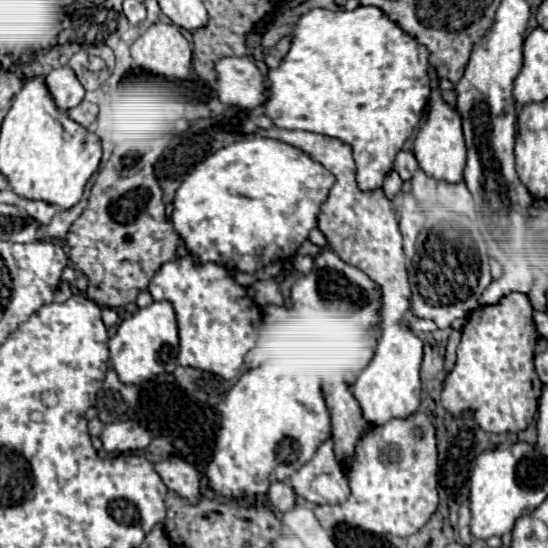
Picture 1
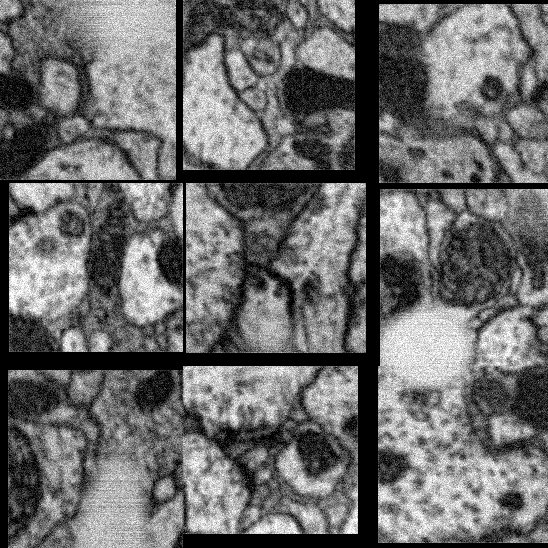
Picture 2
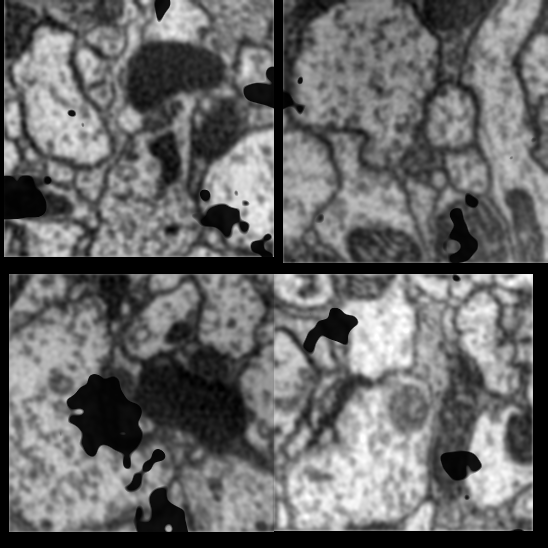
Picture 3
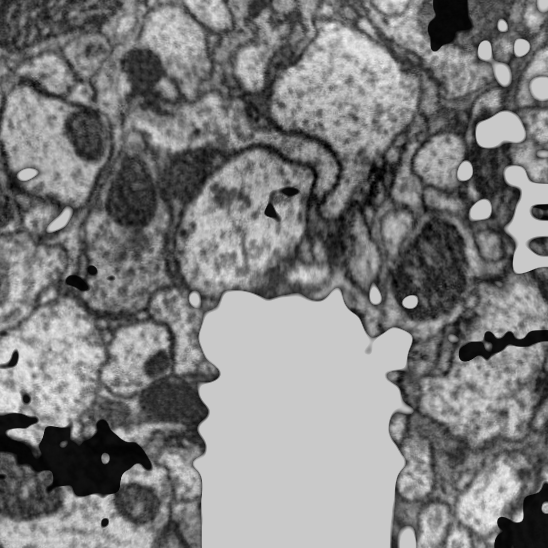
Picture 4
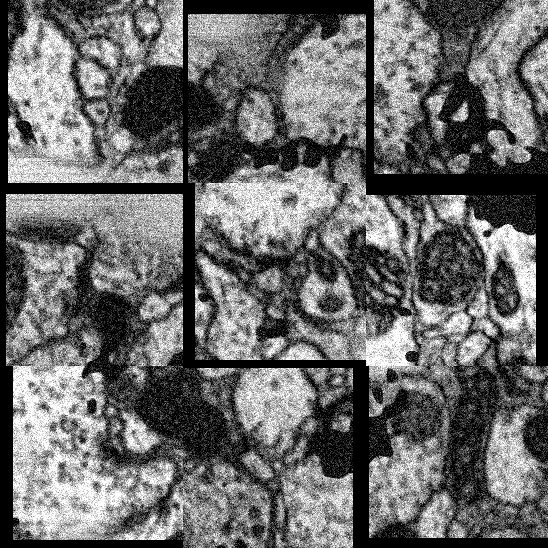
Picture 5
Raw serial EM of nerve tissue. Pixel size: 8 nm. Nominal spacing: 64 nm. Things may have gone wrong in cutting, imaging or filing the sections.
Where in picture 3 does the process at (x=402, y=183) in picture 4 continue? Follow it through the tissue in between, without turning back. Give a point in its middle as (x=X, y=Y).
(x=438, y=177)

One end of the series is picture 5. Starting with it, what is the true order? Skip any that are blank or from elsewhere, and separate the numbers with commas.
5, 3, 2, 1, 4

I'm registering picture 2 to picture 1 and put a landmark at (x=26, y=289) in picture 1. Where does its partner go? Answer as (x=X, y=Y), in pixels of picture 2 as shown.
(x=50, y=492)

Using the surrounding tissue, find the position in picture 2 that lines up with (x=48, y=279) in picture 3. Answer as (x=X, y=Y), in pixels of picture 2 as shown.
(x=61, y=497)

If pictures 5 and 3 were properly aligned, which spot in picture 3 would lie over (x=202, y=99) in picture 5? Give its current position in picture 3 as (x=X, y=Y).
(x=201, y=59)

